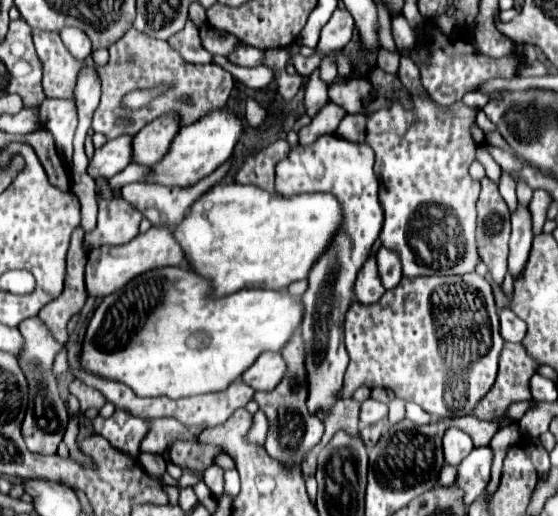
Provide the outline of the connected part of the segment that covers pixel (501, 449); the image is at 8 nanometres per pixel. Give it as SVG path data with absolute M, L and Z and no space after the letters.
M516 423L500 429L500 431L492 437L490 447L492 447L492 451L494 451L494 461L492 461L492 479L490 479L490 483L488 483L488 487L486 487L488 493L494 493L494 491L498 489L500 475L502 475L502 461L504 461L508 449L510 449L512 445L520 443L520 441L522 441L522 433L520 433L520 429L518 429Z

